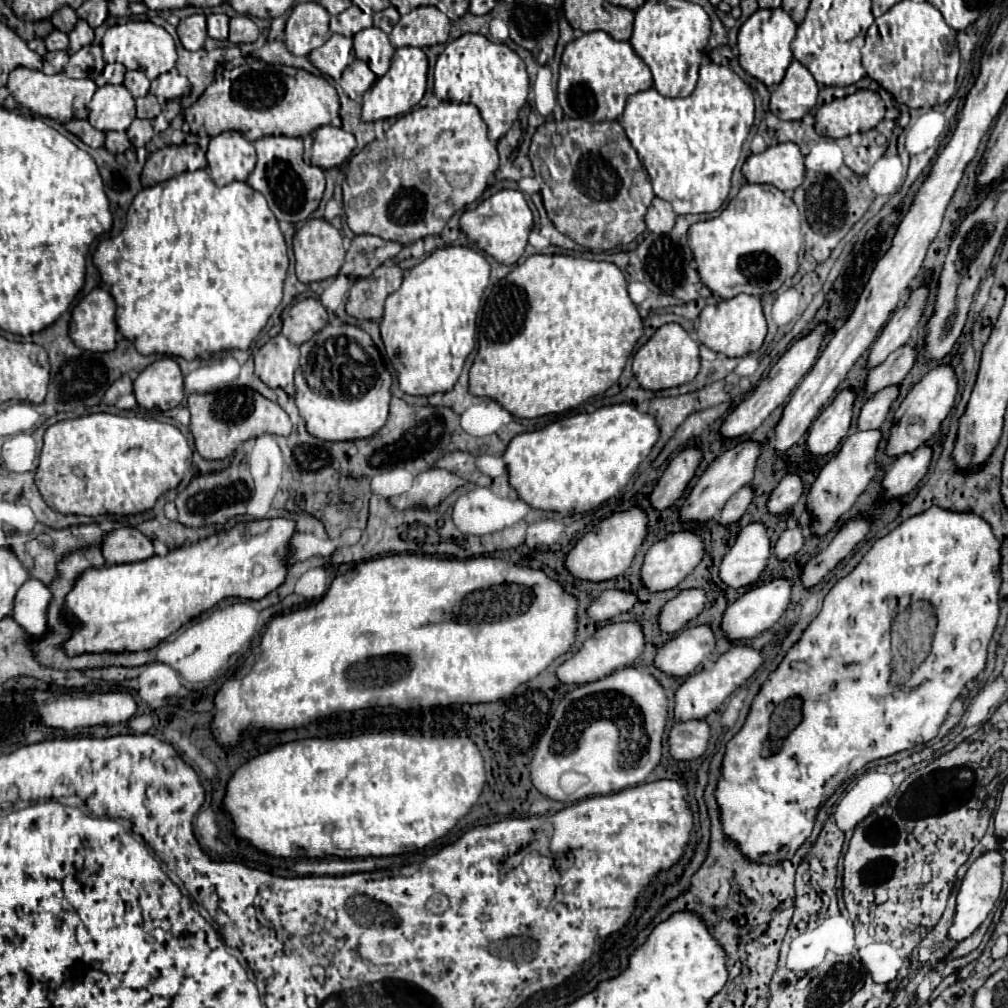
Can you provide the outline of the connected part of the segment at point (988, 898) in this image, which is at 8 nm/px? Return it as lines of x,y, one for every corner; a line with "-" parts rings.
989,851
985,855
981,855
965,873
961,887
957,891
957,907
955,907
955,917
953,917
953,925
949,927
947,937
955,943
965,941
967,937
973,935
973,931
987,919
989,911
995,905
995,899
1001,893
1001,867
1003,867
1003,857
999,851

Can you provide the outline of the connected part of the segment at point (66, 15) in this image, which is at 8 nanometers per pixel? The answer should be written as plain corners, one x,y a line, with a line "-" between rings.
61,7
59,11
53,13
51,23
55,25
55,29
59,29
63,33
69,33
77,23
77,15
75,15
75,11
71,7

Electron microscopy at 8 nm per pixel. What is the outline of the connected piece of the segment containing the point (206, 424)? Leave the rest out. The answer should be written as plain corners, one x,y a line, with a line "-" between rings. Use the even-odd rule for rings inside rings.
249,387
225,389
205,395
189,395
191,423
189,429
195,437
195,447
203,459
225,459
229,457
243,441
259,437
263,433
283,435
291,433
289,415
273,401
265,399

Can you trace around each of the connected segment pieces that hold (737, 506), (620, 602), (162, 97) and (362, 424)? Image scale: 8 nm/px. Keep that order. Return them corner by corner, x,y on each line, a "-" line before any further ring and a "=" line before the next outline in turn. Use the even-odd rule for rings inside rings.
749,485
741,487
735,495
731,495
729,501
725,503
725,507
721,509
719,525
727,527
727,525
731,525
731,523
737,523
737,521
743,517
743,513
747,511
751,499
753,499
753,489
751,489
=
603,591
599,599
595,599
589,607
587,607
587,617
595,623
599,621
609,621
611,617
629,611
633,607
633,603
637,601
635,595
625,593
625,591
=
177,71
163,73
151,81
151,93
155,95
161,106
169,99
179,99
187,89
189,89
187,77
179,75
=
327,325
311,341
303,343
301,373
305,387
297,387
293,397
299,407
299,415
313,437
321,441
355,441
371,437
385,425
391,399
391,375
385,369
371,337
359,327
-
351,341
367,353
367,363
351,359
347,353
347,345

